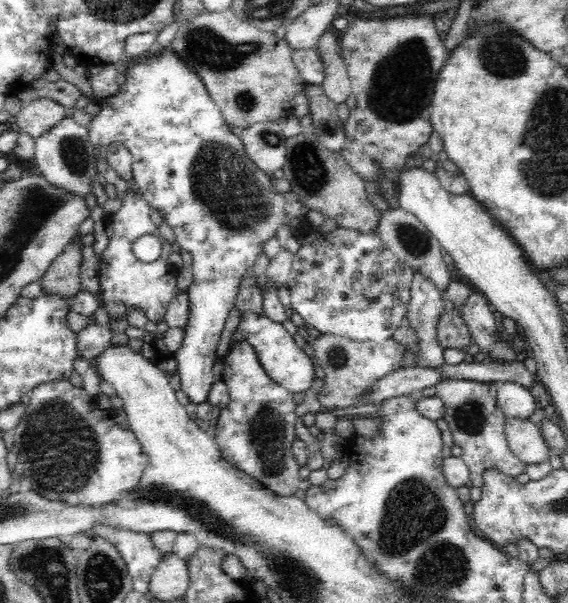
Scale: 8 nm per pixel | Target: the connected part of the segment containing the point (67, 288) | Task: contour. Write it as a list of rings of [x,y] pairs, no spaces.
[[[78,235],[65,249],[53,260],[45,275],[40,279],[43,293],[47,295],[64,295],[72,300],[82,289],[81,285],[81,249]]]

